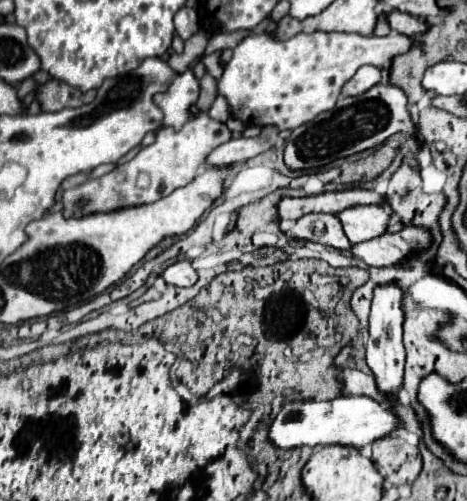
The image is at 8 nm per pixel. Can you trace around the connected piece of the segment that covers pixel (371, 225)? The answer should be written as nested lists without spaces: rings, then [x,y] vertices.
[[[358,205],[336,213],[350,243],[374,239],[386,231],[392,209],[386,205]]]

